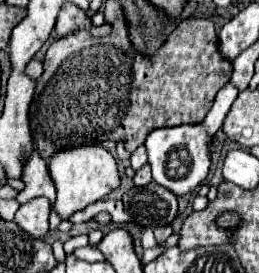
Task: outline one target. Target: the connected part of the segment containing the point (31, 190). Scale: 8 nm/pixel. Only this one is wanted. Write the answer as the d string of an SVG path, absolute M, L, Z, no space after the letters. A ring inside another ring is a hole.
M37 150L31 152L29 156L29 166L31 166L31 172L29 174L23 174L21 180L25 182L25 190L17 194L17 202L19 204L25 204L29 202L31 198L37 198L37 196L45 196L49 202L51 202L51 218L53 218L53 230L57 228L57 224L63 220L55 208L53 208L53 202L55 202L55 186L53 186L53 180L47 172L47 162L39 156Z

